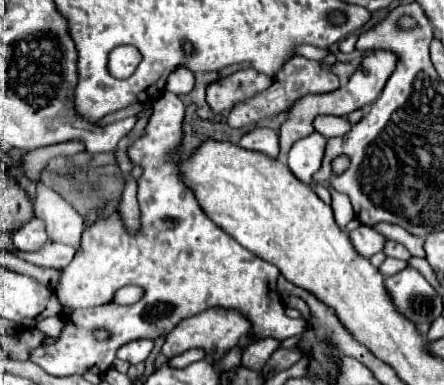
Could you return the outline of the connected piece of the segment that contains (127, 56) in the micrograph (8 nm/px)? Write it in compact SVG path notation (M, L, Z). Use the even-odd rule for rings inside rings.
M124 44L124 46L118 46L110 52L110 62L108 62L108 70L114 78L126 78L128 76L128 70L134 70L134 66L138 66L142 60L140 52L130 46L130 44Z

